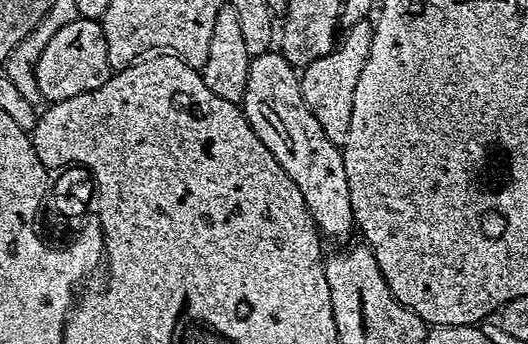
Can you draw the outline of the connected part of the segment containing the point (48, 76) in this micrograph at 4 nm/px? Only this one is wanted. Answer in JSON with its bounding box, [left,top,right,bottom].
[35,18,111,102]

